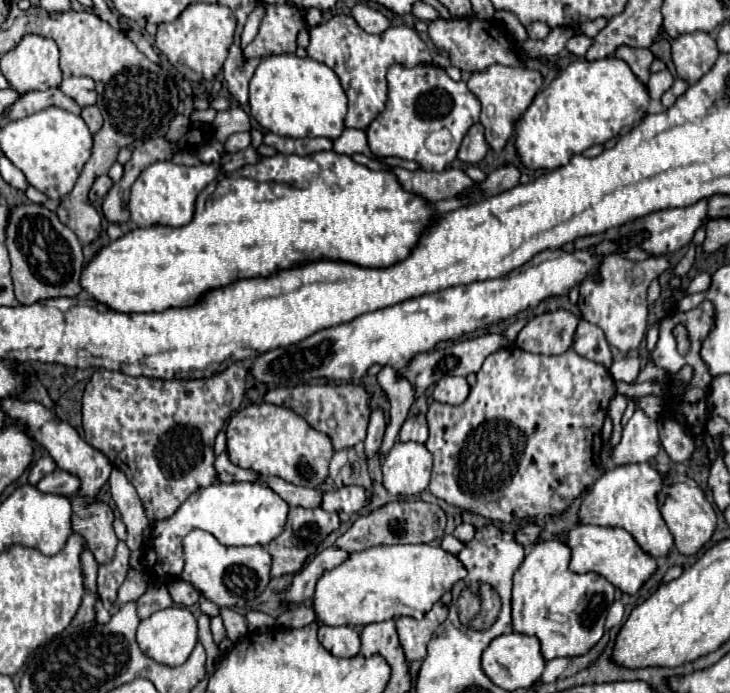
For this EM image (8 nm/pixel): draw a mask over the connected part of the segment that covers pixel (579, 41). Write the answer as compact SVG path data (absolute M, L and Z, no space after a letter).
M577 34L577 36L573 36L569 42L567 42L567 50L571 52L571 54L575 54L575 56L585 56L585 52L589 50L589 46L591 46L591 38L587 38L587 36L583 36L583 34Z

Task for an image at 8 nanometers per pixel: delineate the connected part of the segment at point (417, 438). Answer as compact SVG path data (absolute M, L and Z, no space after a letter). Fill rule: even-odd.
M417 414L417 416L409 416L401 428L401 434L399 434L399 440L401 442L419 442L419 444L425 444L429 438L429 430L427 430L427 418L425 414Z

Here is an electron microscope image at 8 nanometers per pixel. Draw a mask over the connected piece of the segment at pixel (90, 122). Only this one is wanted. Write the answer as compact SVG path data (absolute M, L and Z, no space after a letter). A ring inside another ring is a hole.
M97 106L83 108L83 110L81 110L81 118L85 120L85 124L89 126L89 130L91 130L93 134L103 126L103 118L101 118L101 112L99 112Z

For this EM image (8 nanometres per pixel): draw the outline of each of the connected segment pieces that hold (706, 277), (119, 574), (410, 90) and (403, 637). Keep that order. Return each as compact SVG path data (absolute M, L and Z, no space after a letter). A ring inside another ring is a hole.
M702 272L691 281L687 289L687 293L694 294L698 292L703 292L709 288L710 284L711 276L706 272Z
M119 542L115 556L111 562L99 564L99 572L97 572L97 594L101 596L103 604L105 602L115 602L117 598L117 590L119 586L125 582L127 572L131 568L129 564L129 548L125 542Z
M395 64L387 72L387 84L387 106L367 128L371 152L381 158L397 156L403 160L413 160L421 164L423 170L445 170L447 164L451 164L457 158L457 150L465 132L475 122L479 122L479 98L467 88L463 80L451 80L443 68L437 68L433 64L417 64L413 68ZM441 128L447 128L451 132L451 148L445 154L431 154L425 148L425 140L431 132Z
M437 602L423 620L415 618L397 618L397 632L401 646L405 650L405 656L409 662L423 660L427 654L427 644L433 636L433 632L439 628L441 622L447 618L447 606L443 602Z

